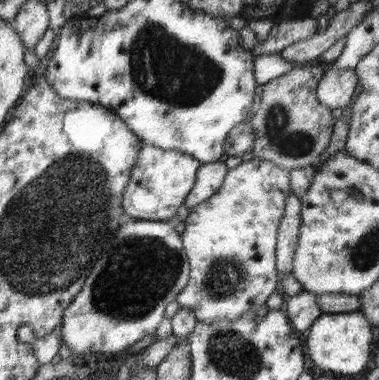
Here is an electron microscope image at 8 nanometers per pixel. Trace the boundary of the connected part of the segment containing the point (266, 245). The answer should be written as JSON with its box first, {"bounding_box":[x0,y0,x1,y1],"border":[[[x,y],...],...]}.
{"bounding_box":[176,157,291,323],"border":[[[253,157],[229,169],[217,193],[206,202],[189,209],[181,239],[191,261],[191,277],[176,301],[181,308],[193,310],[199,322],[213,323],[240,318],[253,306],[266,304],[268,298],[275,294],[279,285],[275,267],[275,233],[285,212],[285,198],[291,190],[290,183],[289,173],[285,173],[278,164]]]}

